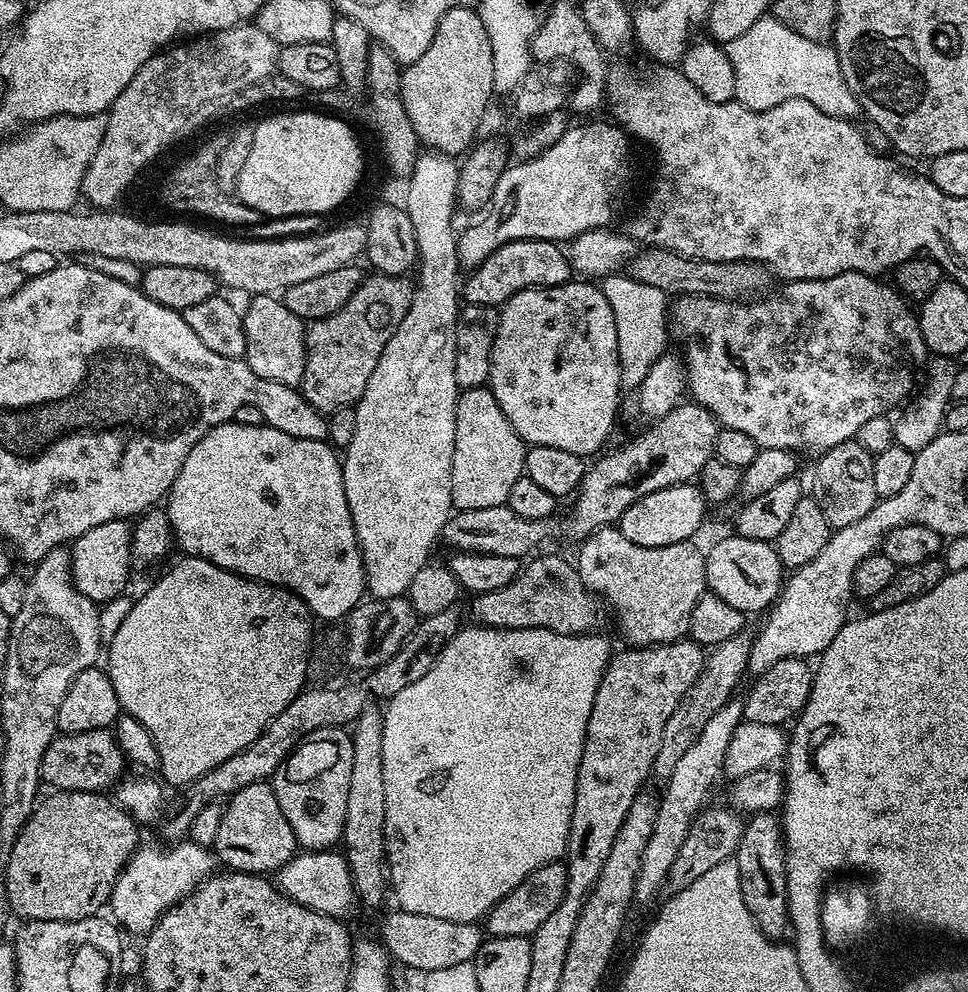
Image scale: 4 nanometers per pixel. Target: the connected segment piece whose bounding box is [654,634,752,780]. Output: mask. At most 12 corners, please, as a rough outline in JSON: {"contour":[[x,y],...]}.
{"contour":[[741,634],[715,645],[658,746],[667,780],[702,726],[737,695],[752,649]]}

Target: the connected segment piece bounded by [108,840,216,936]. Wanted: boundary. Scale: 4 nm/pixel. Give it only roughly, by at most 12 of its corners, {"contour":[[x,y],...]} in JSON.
{"contour":[[189,840],[139,847],[108,903],[127,932],[211,875],[213,853]]}

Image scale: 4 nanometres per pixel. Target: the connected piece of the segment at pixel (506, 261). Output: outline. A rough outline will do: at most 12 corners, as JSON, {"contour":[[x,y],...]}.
{"contour":[[515,240],[467,273],[470,304],[503,306],[527,288],[569,283],[551,240]]}

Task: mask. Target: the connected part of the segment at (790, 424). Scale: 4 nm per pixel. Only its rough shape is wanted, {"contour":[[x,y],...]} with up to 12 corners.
{"contour":[[866,272],[675,297],[691,399],[823,454],[930,360]]}

